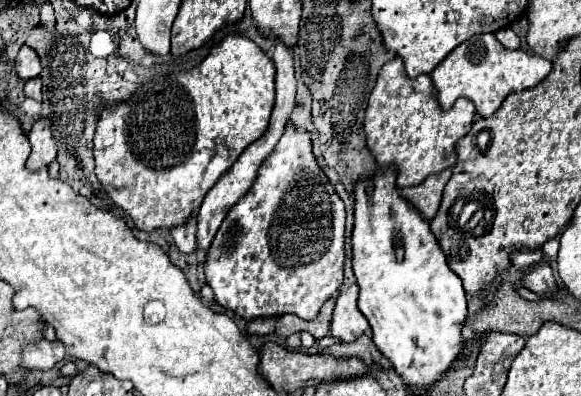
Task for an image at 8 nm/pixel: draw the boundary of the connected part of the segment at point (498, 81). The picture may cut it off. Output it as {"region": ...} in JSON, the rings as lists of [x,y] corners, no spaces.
{"region":[[[479,33],[455,47],[433,71],[433,87],[437,89],[437,99],[443,109],[451,109],[459,97],[467,97],[475,103],[481,117],[491,117],[507,95],[533,89],[551,73],[551,63],[543,57],[525,51],[505,49],[493,33]]]}

